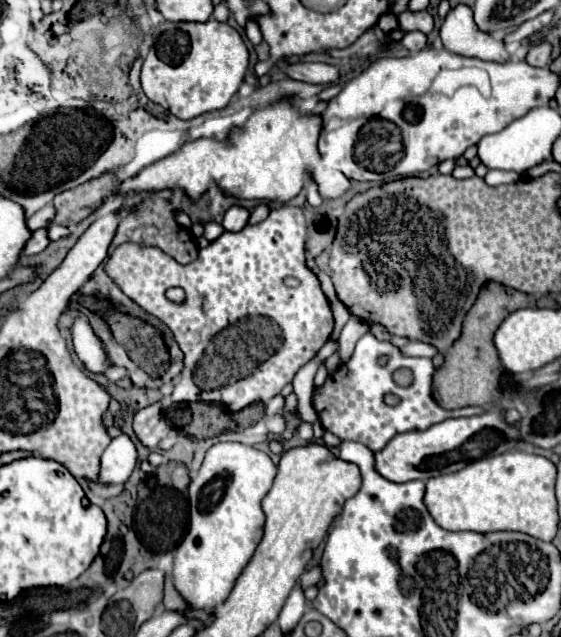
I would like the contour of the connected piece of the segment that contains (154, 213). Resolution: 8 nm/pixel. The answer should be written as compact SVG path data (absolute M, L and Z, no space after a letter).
M144 199L144 203L136 205L128 215L122 217L112 247L116 247L118 243L124 243L124 241L132 241L132 243L140 243L140 245L146 245L146 247L158 247L166 255L174 257L180 263L196 261L198 243L196 243L194 235L176 221L176 211L180 211L180 209L172 201L166 201L166 199Z

